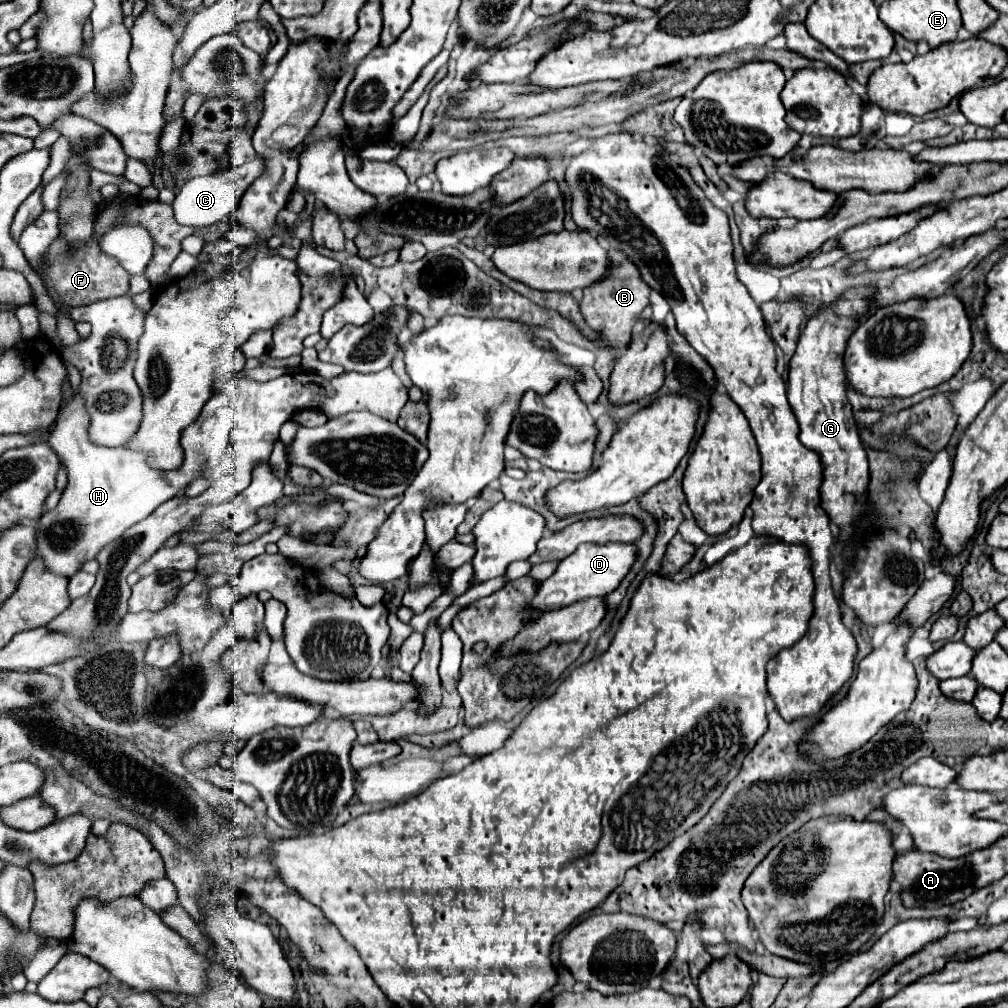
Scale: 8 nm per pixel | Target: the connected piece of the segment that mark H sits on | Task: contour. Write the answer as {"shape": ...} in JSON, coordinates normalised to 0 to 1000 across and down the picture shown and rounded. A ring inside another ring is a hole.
{"shape":[[[73,389],[73,393],[60,405],[46,437],[60,454],[60,460],[65,464],[67,482],[62,488],[58,502],[38,516],[40,534],[36,526],[36,538],[38,550],[44,554],[46,562],[65,573],[73,571],[85,556],[91,556],[105,540],[119,534],[129,522],[147,514],[159,500],[183,488],[188,476],[204,472],[216,458],[210,456],[210,446],[204,440],[210,425],[206,425],[206,419],[200,413],[181,429],[181,462],[167,468],[147,464],[145,452],[131,444],[91,440],[87,421],[89,413],[83,405],[83,395],[79,389]]]}

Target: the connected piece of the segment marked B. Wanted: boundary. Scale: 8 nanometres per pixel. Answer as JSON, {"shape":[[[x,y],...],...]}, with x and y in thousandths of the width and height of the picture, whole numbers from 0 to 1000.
{"shape":[[[603,248],[603,274],[599,278],[593,278],[591,282],[585,282],[579,286],[579,294],[575,298],[575,308],[587,327],[597,331],[597,341],[605,341],[609,345],[621,343],[625,339],[625,329],[629,321],[633,319],[635,310],[643,304],[643,296],[647,286],[643,286],[637,280],[635,268],[631,268],[631,262],[623,258],[623,254],[615,252],[613,248]]]}

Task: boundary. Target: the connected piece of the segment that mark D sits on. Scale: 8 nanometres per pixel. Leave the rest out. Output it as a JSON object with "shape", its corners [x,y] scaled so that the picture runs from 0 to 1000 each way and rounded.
{"shape":[[[577,540],[567,552],[560,554],[552,567],[538,577],[526,603],[544,607],[585,591],[603,591],[615,581],[631,558],[631,540]]]}

